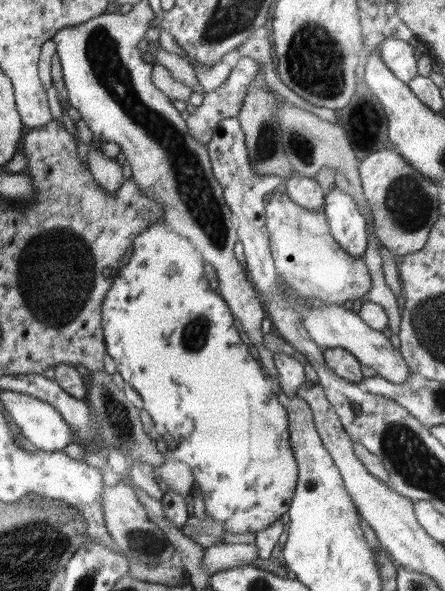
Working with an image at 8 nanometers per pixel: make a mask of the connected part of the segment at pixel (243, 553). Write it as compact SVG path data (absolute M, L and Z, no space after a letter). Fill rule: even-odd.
M220 543L204 549L202 568L213 575L218 570L252 564L258 557L258 546L253 543Z

